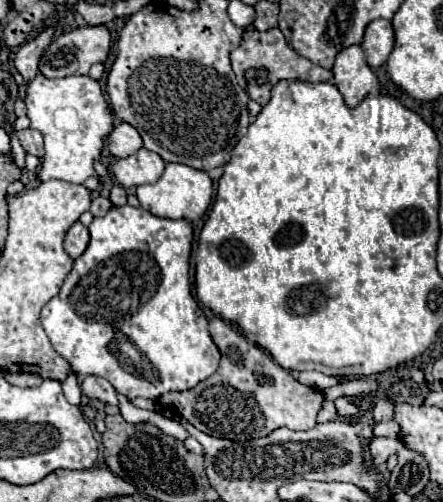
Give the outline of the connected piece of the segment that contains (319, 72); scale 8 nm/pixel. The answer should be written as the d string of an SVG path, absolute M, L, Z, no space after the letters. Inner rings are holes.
M278 27L270 29L266 33L260 33L256 29L246 29L242 35L242 43L230 53L230 61L232 61L232 69L234 69L242 89L248 93L250 99L260 103L262 107L270 101L270 91L280 79L292 79L292 81L298 79L298 81L310 81L310 83L320 83L320 81L332 83L332 71L322 69L320 65L314 65L306 57L300 57L298 53L294 53L288 47L288 43L286 43L286 39Z

